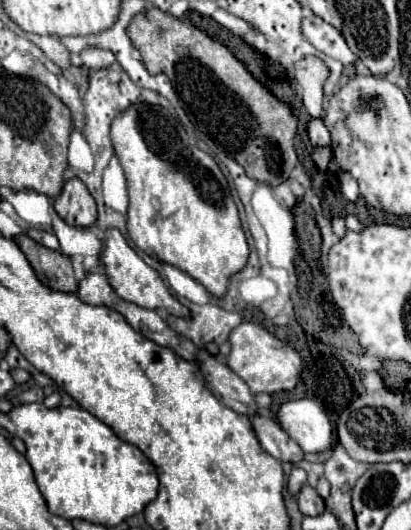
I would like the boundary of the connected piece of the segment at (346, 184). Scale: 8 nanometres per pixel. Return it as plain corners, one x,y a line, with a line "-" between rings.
341,173
341,179
339,179
339,183
341,183
341,193
343,193
343,197
345,199
349,199
349,201
355,201
357,197
359,197
359,189
357,189
357,181
349,175
349,173

